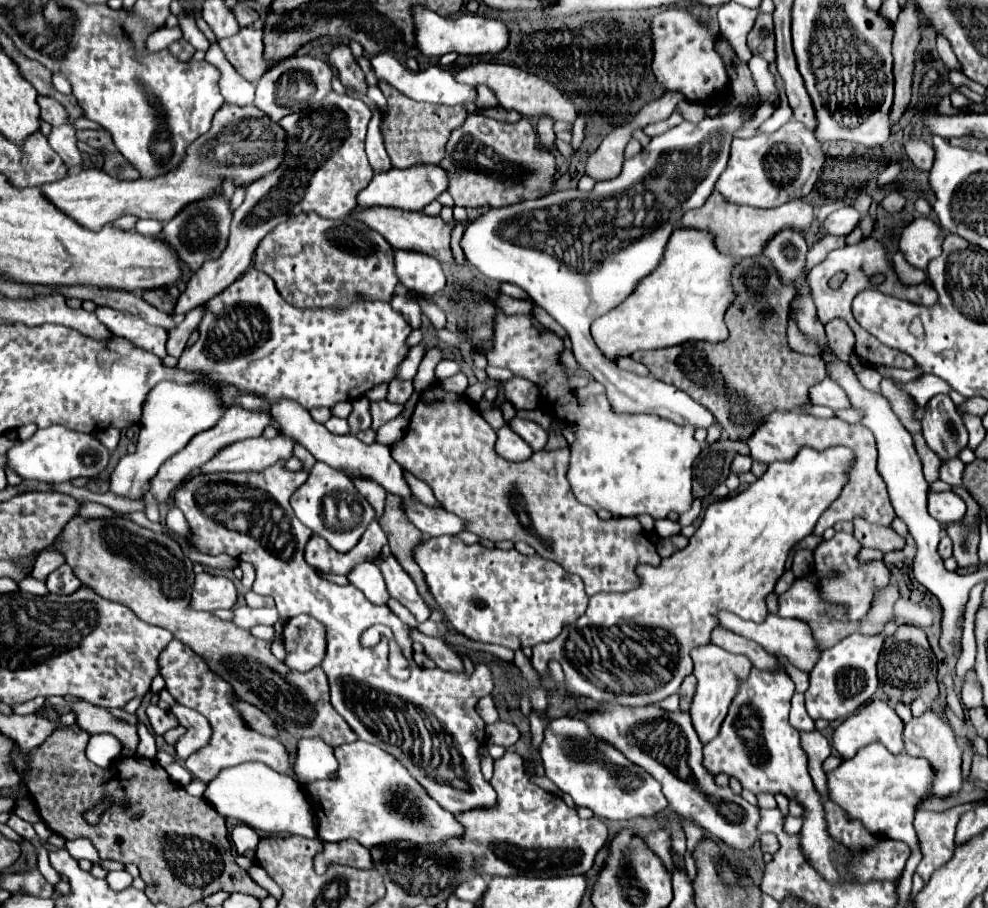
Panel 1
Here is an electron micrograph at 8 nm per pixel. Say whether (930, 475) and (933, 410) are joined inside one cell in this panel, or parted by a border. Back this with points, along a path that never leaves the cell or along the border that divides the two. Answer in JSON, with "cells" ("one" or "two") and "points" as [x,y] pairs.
{"cells":"two","points":[[922,433],[922,435],[925,437],[927,446],[929,446],[929,448],[934,453],[937,453],[940,459]]}

